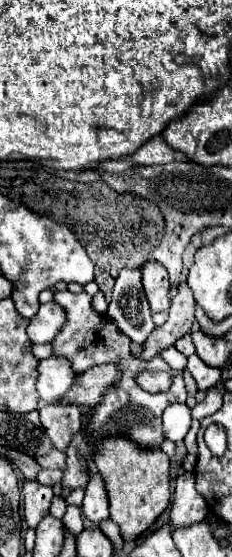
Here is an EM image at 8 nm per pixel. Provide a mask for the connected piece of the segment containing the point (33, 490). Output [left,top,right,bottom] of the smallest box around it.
[23,481,53,529]

